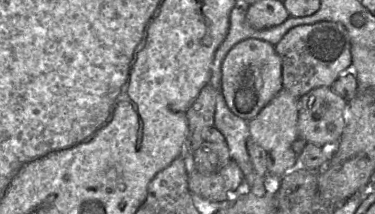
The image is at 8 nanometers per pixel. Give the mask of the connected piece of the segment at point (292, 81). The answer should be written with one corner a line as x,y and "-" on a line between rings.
320,21
291,28
275,45
282,61
283,88
296,98
319,87
331,87
343,73
352,71
351,41
338,22

